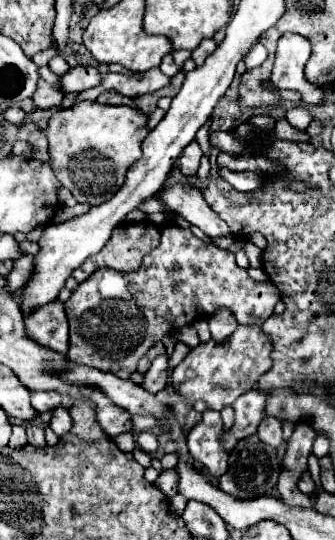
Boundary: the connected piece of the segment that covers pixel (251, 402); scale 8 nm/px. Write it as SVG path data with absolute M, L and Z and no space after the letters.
M248 391L244 395L240 395L232 404L235 411L235 421L230 429L230 433L220 437L222 449L226 453L230 453L238 441L242 441L244 437L250 437L256 433L256 427L260 425L260 421L264 419L264 405L266 405L266 393L262 391Z

